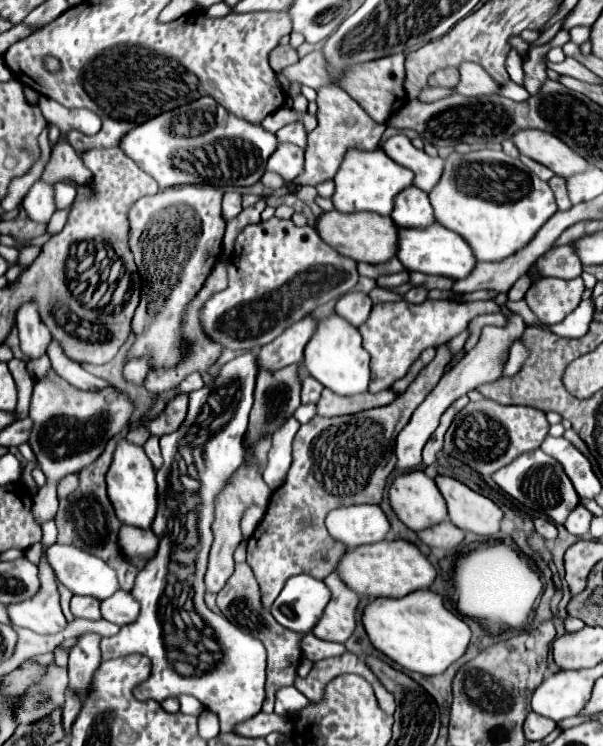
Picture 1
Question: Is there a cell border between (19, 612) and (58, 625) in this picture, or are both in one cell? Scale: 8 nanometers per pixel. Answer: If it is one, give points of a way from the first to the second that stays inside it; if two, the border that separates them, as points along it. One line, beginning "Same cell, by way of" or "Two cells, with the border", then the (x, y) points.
Same cell, by way of (39, 616)

